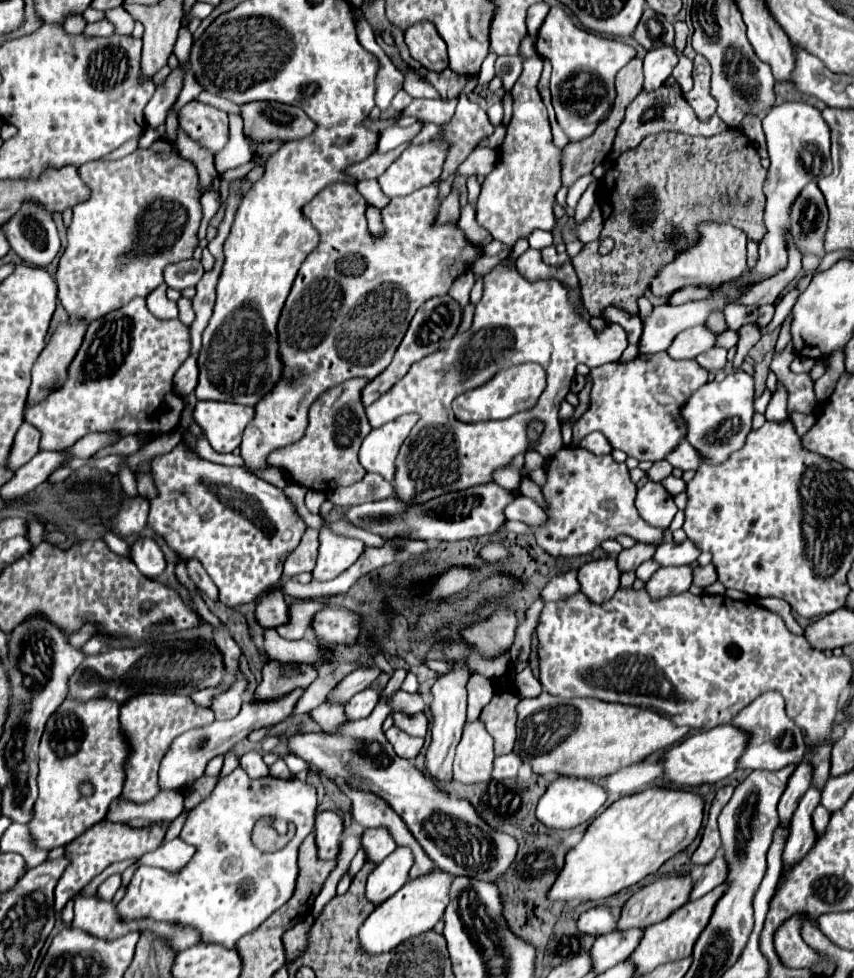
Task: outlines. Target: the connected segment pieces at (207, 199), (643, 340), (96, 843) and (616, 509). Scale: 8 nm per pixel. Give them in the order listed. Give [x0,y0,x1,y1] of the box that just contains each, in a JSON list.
[[198,192,220,240],[638,282,744,354],[56,820,166,912],[530,446,664,558]]

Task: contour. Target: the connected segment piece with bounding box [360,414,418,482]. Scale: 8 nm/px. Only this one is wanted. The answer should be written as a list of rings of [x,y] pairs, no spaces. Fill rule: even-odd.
[[[404,414],[366,436],[360,448],[360,464],[366,472],[376,472],[388,482],[394,482],[394,460],[416,420],[416,414]]]

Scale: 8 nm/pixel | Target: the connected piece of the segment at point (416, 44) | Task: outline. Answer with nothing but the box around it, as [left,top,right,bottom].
[404,22,448,72]

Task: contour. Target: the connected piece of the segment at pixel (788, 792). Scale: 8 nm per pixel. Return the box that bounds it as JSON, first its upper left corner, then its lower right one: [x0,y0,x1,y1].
[778,758,812,828]

